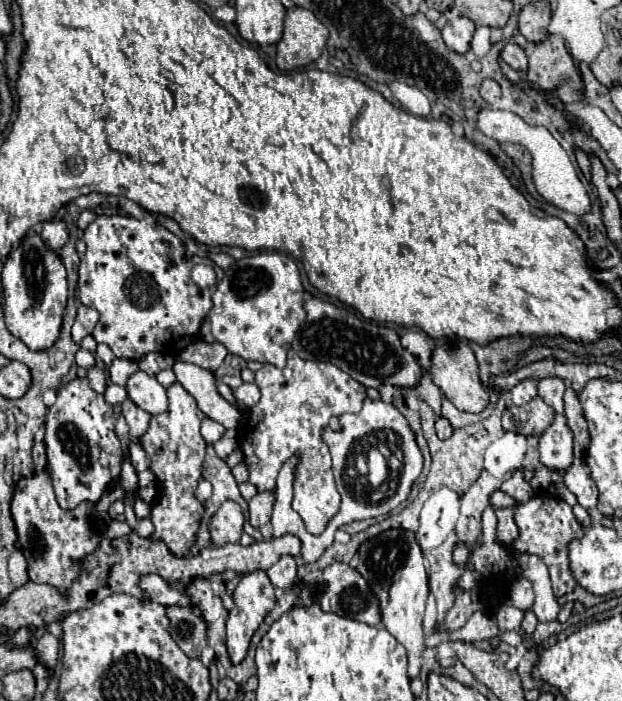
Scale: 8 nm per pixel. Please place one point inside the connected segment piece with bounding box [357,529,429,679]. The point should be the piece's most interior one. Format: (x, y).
(392, 562)

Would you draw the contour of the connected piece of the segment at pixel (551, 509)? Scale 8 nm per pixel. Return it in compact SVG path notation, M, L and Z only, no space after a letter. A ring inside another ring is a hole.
M537 495L537 497L529 499L527 503L517 505L513 519L515 519L521 535L515 543L511 543L511 547L517 553L533 553L533 555L543 559L543 563L549 569L553 591L555 591L557 597L571 593L577 587L577 583L575 583L571 571L569 571L567 545L569 545L571 539L577 539L577 537L583 535L583 527L573 517L571 507L563 499L555 499L551 495Z

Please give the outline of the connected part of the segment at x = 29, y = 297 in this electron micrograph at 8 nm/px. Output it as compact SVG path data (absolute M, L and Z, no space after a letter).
M31 231L21 241L21 245L9 255L3 267L1 305L5 311L7 329L33 351L49 349L49 345L53 345L59 337L67 297L69 297L69 285L61 259L41 241L41 237L35 231Z

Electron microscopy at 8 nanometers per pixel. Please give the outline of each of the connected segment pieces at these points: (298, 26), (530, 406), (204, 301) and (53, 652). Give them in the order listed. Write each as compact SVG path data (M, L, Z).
M301 7L289 9L285 17L283 39L277 43L277 67L291 71L319 59L329 31L319 19Z
M535 397L527 405L509 407L503 413L501 423L505 431L521 433L525 437L541 435L553 423L553 409L541 397Z
M147 213L143 219L129 215L101 215L85 229L83 239L87 243L87 253L79 265L79 299L83 305L99 311L101 315L93 331L97 343L109 345L117 359L137 361L141 355L153 351L163 355L177 355L189 343L193 343L191 339L197 339L201 323L207 319L209 309L213 307L213 289L199 289L191 281L191 269L197 263L211 265L215 267L217 279L223 277L223 269L219 269L211 259L189 257L183 241L159 225L151 213Z
M45 633L39 641L37 641L37 649L41 653L41 661L47 669L55 669L57 657L59 657L59 639L53 637L51 633Z

